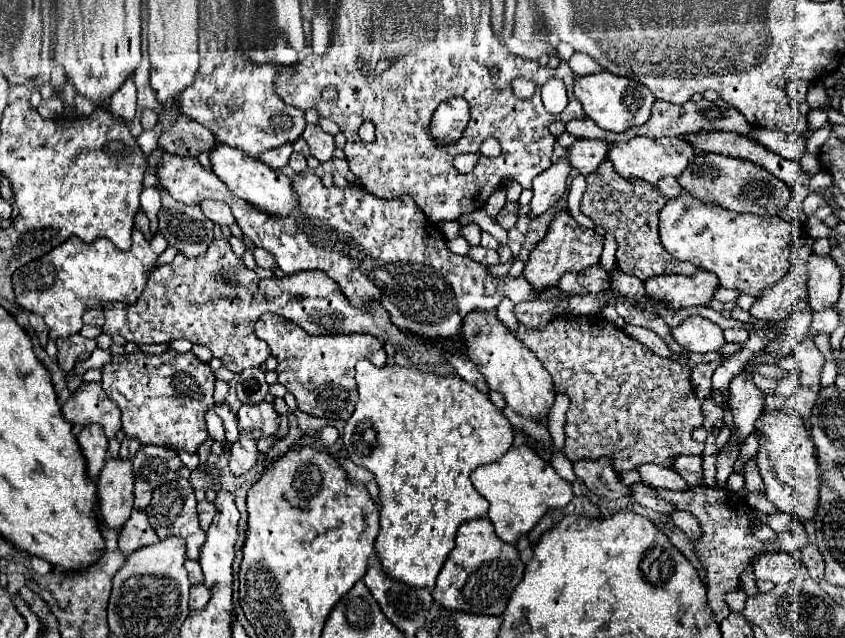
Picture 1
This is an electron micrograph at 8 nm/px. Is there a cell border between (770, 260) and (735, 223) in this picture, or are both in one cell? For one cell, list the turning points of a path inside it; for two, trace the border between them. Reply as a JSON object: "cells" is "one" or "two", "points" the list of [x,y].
{"cells":"one","points":[[742,250]]}

